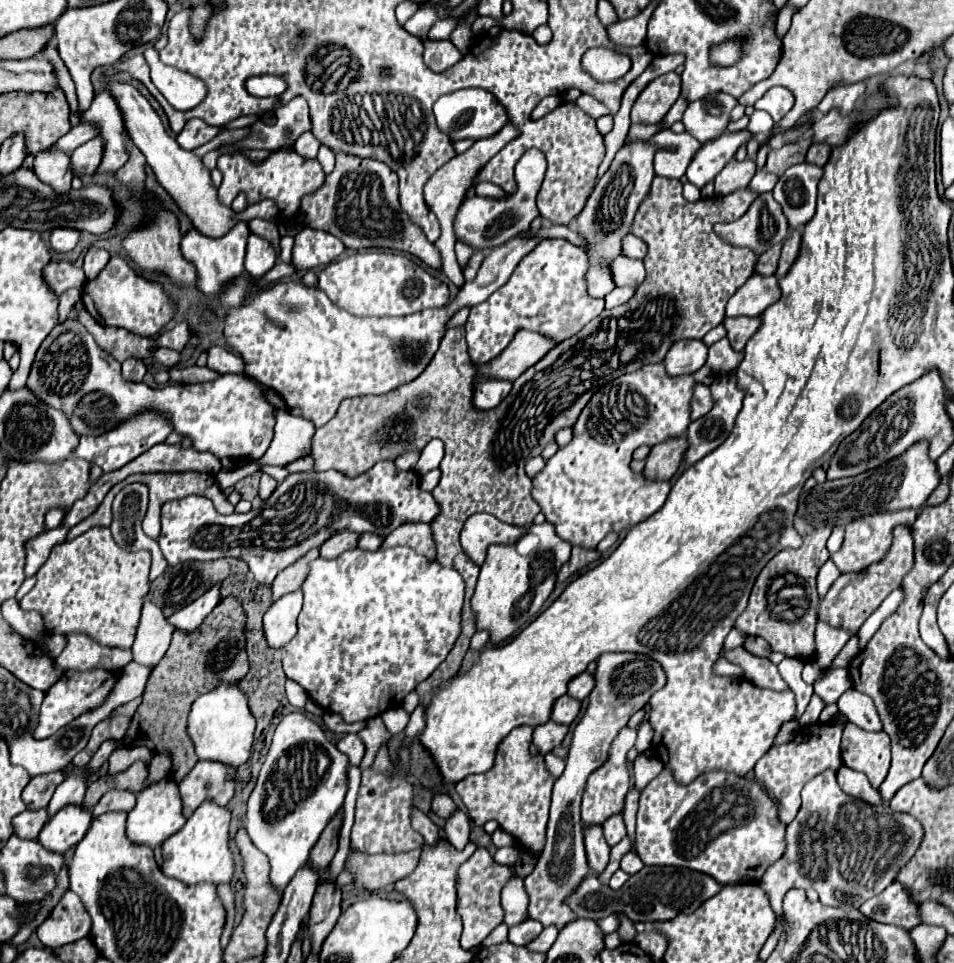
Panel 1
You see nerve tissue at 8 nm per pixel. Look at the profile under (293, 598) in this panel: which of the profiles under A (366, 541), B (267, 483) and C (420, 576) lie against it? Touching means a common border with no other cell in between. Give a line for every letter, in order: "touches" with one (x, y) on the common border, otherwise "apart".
A: apart
B: apart
C: touches (297, 617)

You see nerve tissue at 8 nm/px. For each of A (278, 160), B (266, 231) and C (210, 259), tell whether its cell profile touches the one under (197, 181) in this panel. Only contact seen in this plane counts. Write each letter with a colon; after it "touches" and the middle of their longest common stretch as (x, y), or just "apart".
A: touches (270, 199)
B: touches (261, 219)
C: touches (217, 236)

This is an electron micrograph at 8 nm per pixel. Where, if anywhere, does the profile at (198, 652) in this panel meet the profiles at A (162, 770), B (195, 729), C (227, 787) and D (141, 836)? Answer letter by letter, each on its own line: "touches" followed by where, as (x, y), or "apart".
A: touches (171, 758)
B: touches (189, 713)
C: touches (188, 773)
D: touches (173, 779)

